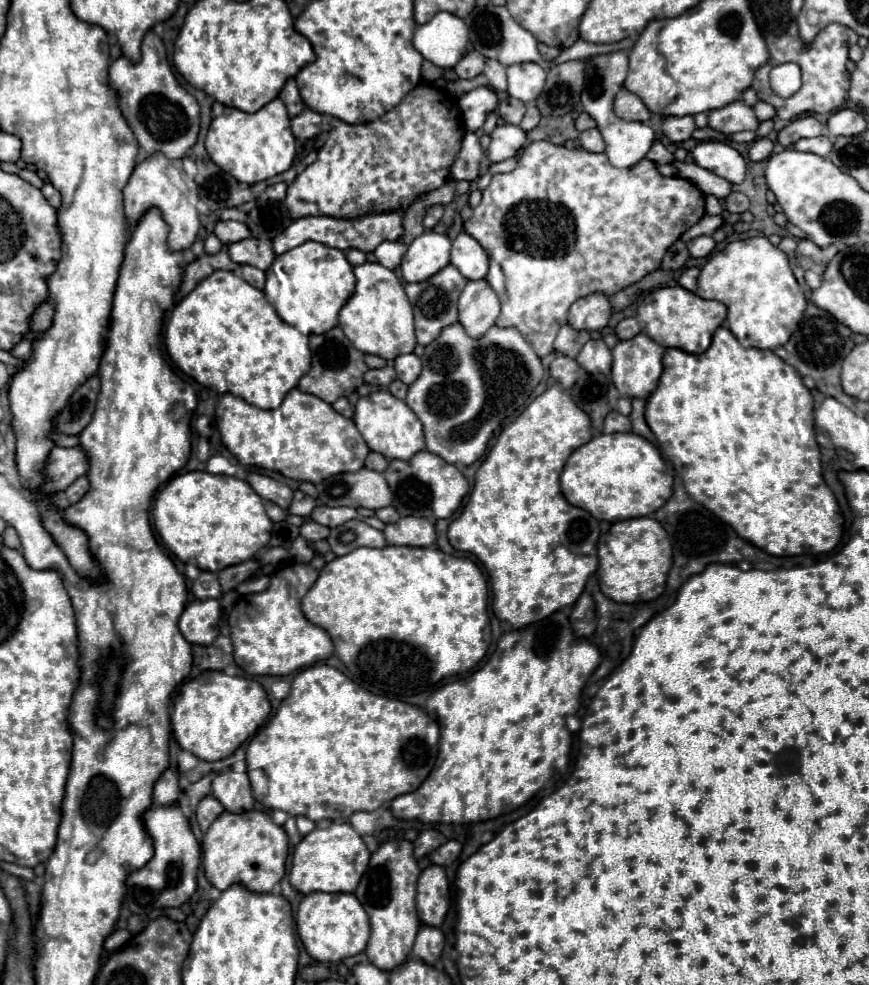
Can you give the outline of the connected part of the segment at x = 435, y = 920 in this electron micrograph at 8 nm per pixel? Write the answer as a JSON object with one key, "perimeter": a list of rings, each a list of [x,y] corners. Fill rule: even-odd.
{"perimeter":[[[440,865],[426,867],[418,879],[418,895],[416,895],[420,921],[426,925],[440,927],[448,911],[448,901],[450,901],[450,887],[444,867]]]}

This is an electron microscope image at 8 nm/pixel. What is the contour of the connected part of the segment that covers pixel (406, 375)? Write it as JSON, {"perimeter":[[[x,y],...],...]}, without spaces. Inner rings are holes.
{"perimeter":[[[410,353],[410,355],[400,355],[400,357],[396,357],[396,359],[394,359],[394,369],[396,369],[396,377],[398,377],[402,383],[410,385],[410,383],[420,375],[422,365],[420,365],[420,359],[418,359],[414,353]]]}

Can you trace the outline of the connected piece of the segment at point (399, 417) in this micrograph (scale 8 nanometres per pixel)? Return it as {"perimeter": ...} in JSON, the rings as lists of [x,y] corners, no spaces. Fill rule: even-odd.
{"perimeter":[[[372,391],[370,395],[360,397],[354,407],[354,423],[366,439],[368,447],[388,459],[408,461],[408,457],[424,449],[424,433],[418,417],[412,413],[412,409],[408,409],[402,399],[394,397],[390,391]]]}

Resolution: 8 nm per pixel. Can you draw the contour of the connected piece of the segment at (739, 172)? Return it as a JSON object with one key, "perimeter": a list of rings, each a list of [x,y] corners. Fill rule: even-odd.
{"perimeter":[[[702,141],[692,151],[692,159],[696,165],[728,179],[730,183],[742,183],[746,175],[744,157],[722,141]]]}

